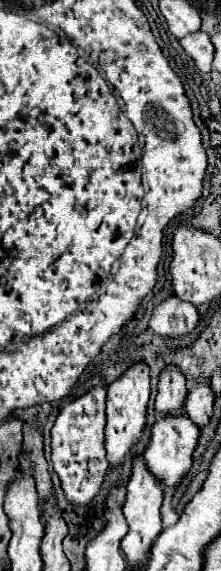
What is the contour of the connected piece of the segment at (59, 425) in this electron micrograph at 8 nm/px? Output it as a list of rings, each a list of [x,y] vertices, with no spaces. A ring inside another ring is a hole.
[[[95,385],[85,395],[69,401],[57,415],[51,427],[51,461],[61,479],[67,501],[73,505],[87,505],[105,479],[109,461],[105,459],[103,431],[105,431],[105,385]]]

